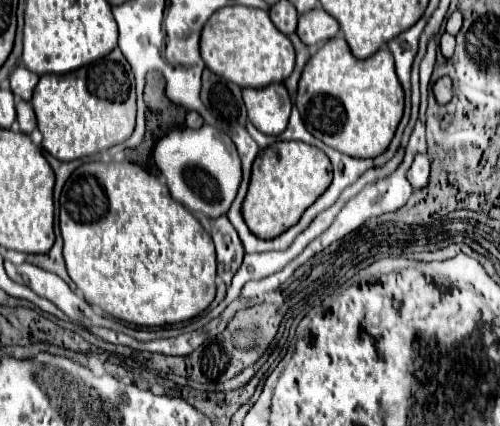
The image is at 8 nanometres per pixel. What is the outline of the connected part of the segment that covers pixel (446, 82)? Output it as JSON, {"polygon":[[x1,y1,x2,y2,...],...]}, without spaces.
{"polygon":[[449,77,437,79,433,85,433,95,439,105,445,105,451,99,451,79]]}

